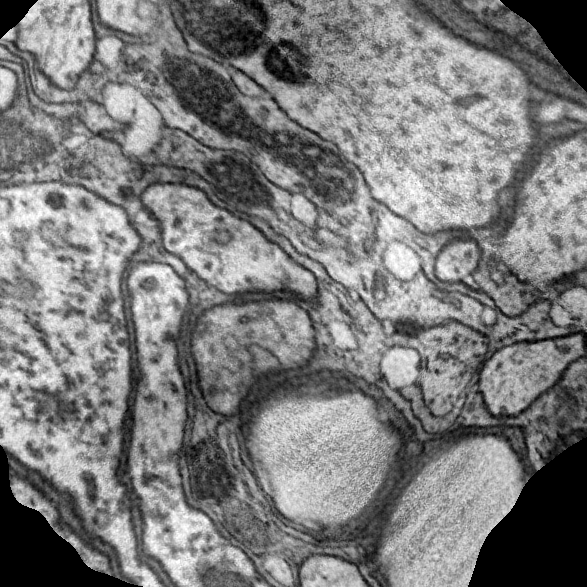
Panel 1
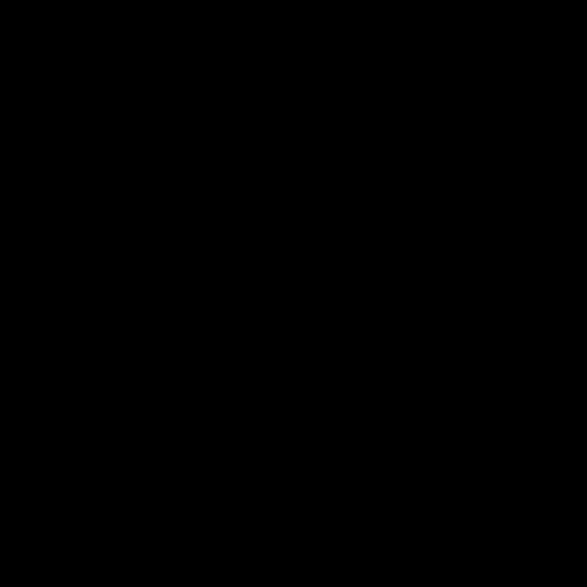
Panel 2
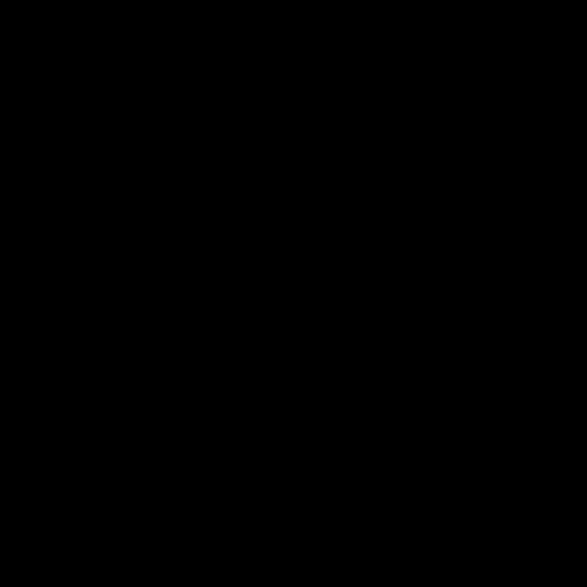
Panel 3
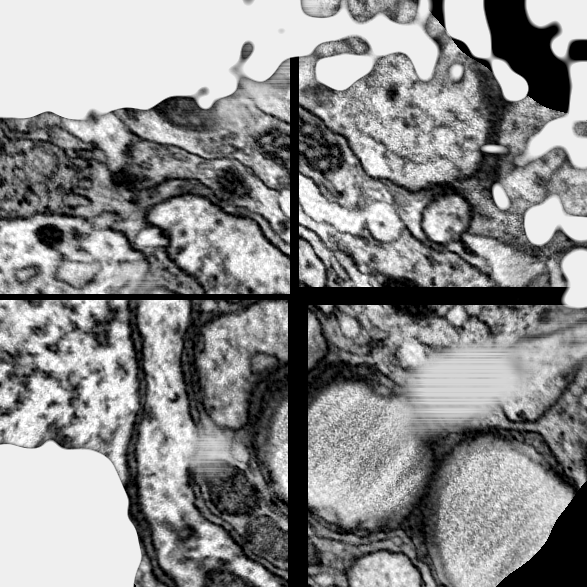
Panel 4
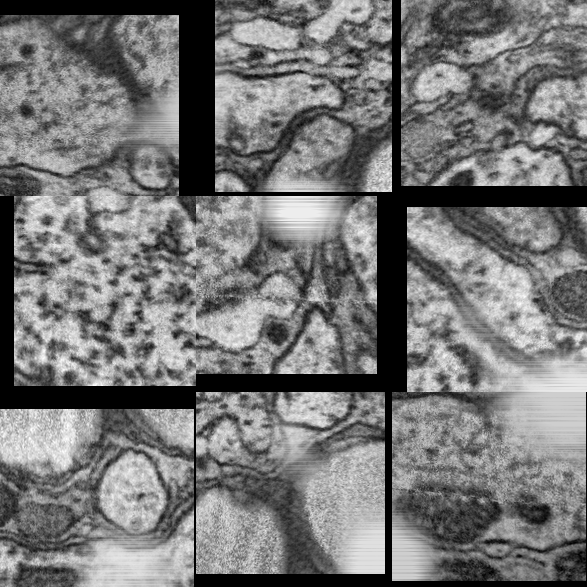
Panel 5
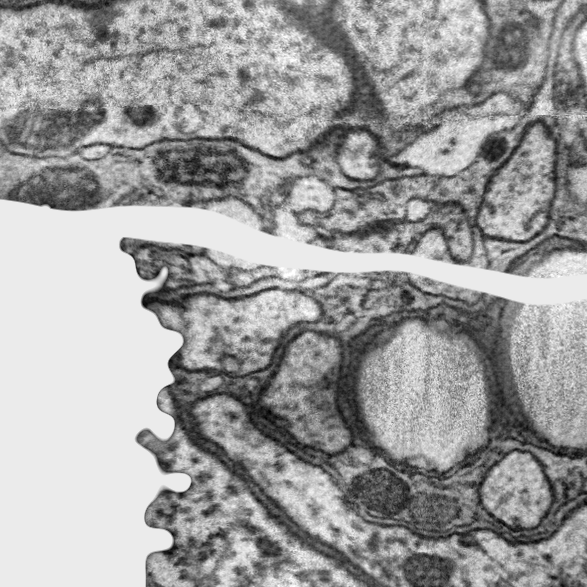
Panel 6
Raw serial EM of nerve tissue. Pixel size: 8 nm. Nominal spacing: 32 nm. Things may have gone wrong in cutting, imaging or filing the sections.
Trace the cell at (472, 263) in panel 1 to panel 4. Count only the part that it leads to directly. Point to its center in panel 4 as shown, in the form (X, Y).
(448, 216)

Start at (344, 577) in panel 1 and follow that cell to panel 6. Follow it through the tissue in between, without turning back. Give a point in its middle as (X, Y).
(514, 490)

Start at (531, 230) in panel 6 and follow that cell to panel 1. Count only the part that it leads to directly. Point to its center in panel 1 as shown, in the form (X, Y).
(513, 377)

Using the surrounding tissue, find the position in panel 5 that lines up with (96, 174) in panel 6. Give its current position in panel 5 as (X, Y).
(498, 574)

